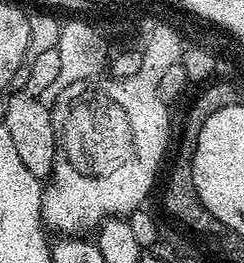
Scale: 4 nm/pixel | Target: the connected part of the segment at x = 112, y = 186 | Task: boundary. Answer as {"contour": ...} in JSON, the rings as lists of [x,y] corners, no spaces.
{"contour":[[[166,25],[162,26],[161,31],[153,36],[152,43],[145,52],[141,52],[141,65],[134,76],[128,76],[125,80],[116,78],[108,78],[109,80],[98,79],[96,82],[75,82],[74,85],[67,90],[63,90],[61,96],[57,97],[52,105],[53,113],[53,129],[55,130],[55,138],[57,139],[57,153],[53,159],[53,170],[48,177],[47,183],[44,185],[41,193],[41,218],[44,227],[50,233],[61,232],[65,238],[81,238],[86,234],[92,233],[101,227],[107,220],[114,218],[128,217],[129,213],[136,212],[142,207],[141,204],[149,196],[149,191],[153,188],[153,183],[157,180],[157,171],[161,168],[161,159],[165,156],[165,147],[169,144],[169,120],[165,116],[161,116],[167,108],[166,101],[159,98],[157,91],[159,90],[159,78],[163,78],[163,74],[169,67],[182,63],[183,60],[183,43],[181,44],[181,32],[177,28],[170,30]]]}

